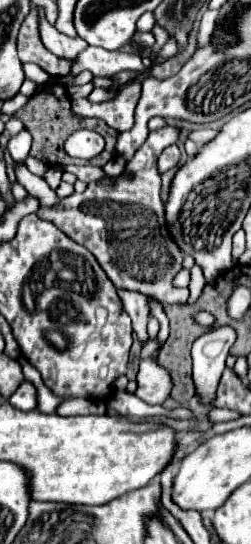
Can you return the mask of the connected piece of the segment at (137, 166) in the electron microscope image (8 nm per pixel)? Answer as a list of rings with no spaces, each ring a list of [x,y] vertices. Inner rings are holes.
[[[164,126],[160,130],[150,132],[148,140],[136,150],[134,158],[126,166],[126,172],[132,172],[132,176],[134,176],[132,180],[126,180],[124,176],[120,176],[116,180],[90,182],[86,192],[82,192],[82,194],[74,192],[72,196],[62,198],[60,206],[50,206],[48,210],[40,208],[36,212],[38,218],[52,222],[64,234],[68,234],[74,242],[88,248],[96,256],[98,264],[102,266],[102,270],[106,272],[106,276],[112,280],[112,284],[116,288],[140,292],[146,298],[150,296],[152,300],[158,300],[162,306],[166,306],[166,304],[184,304],[186,298],[188,298],[186,288],[174,288],[174,284],[172,284],[174,274],[178,272],[178,268],[172,266],[166,272],[166,244],[176,244],[176,242],[172,242],[172,236],[168,234],[168,224],[166,224],[166,218],[164,218],[164,202],[160,198],[160,174],[156,170],[158,156],[162,154],[162,150],[166,146],[176,144],[178,136],[180,136],[178,126]]]

